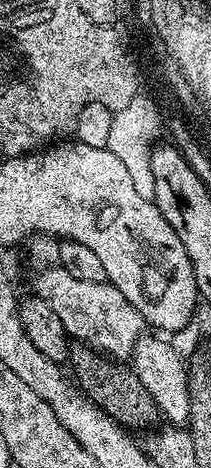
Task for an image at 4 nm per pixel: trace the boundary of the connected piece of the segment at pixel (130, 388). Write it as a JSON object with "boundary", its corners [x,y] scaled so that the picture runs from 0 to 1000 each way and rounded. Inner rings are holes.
{"boundary":[[[351,735],[332,741],[322,791],[360,818],[365,831],[403,842],[422,857],[441,859],[469,876],[498,880],[517,893],[536,893],[564,910],[711,910],[758,893],[754,874],[701,842],[659,803],[635,799],[611,780],[564,778],[464,754],[427,739]],[[332,782],[332,791],[327,791]]]}

